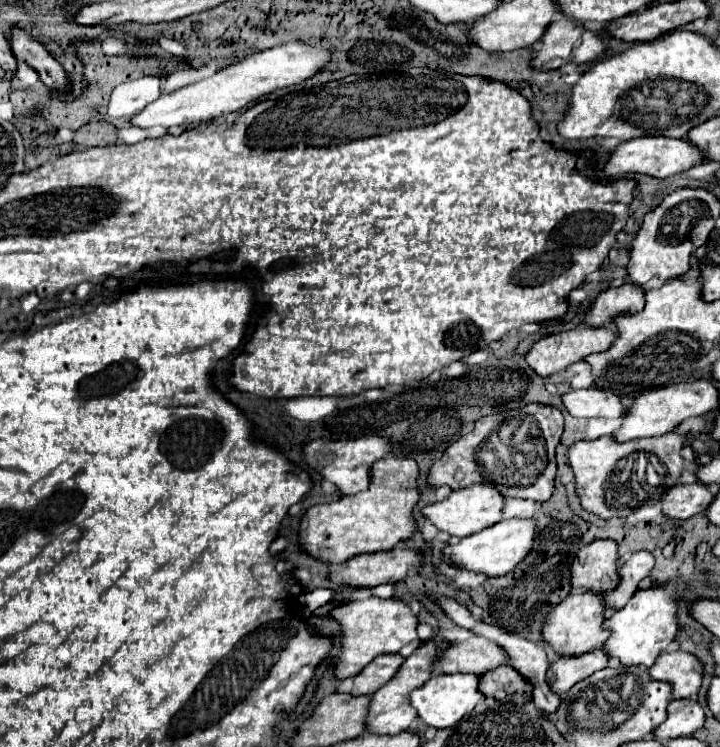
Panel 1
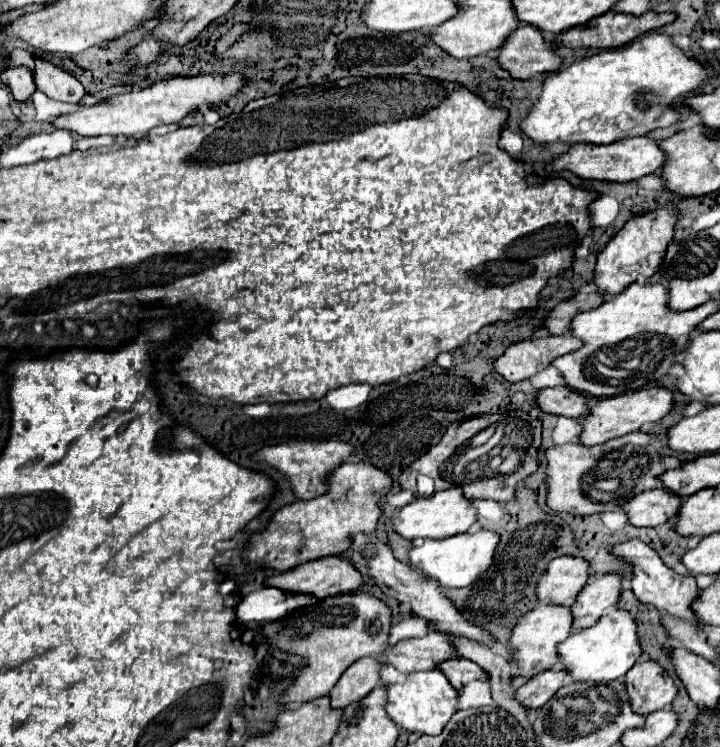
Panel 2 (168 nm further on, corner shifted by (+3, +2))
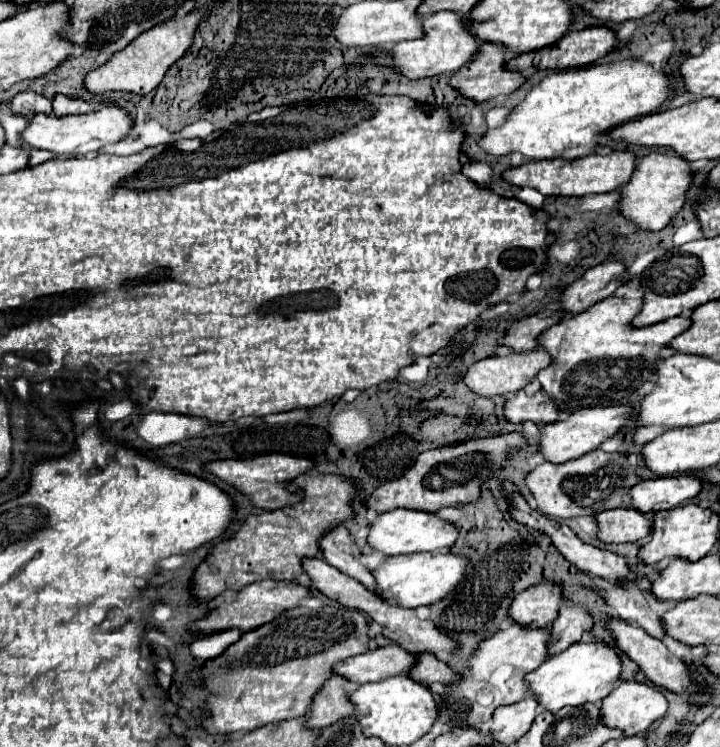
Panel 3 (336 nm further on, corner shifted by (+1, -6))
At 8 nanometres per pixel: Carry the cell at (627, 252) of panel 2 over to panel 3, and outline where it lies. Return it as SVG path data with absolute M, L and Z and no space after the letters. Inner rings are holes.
M606 261L588 269L578 281L566 287L560 303L570 315L590 309L598 301L610 297L626 277L626 265L622 261Z

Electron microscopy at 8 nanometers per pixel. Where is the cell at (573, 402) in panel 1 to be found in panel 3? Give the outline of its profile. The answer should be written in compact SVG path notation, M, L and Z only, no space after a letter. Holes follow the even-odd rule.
M518 391L514 397L508 397L504 417L512 423L556 423L560 409L548 393L536 393L534 397L528 397L524 391Z

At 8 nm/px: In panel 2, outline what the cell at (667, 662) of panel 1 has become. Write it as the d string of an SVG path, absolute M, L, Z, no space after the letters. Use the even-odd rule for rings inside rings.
M638 659L636 665L624 675L624 685L632 711L638 715L660 711L676 697L674 679L664 677L662 667L650 659Z

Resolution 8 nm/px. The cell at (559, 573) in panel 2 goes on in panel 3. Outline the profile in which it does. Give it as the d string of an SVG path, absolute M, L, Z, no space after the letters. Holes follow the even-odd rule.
M544 579L514 597L514 603L510 605L510 617L526 627L550 629L558 617L562 601L562 585Z

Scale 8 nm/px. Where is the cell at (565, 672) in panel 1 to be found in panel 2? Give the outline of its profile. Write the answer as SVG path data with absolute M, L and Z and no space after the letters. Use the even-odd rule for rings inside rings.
M544 671L532 679L528 679L522 687L514 691L514 699L526 707L526 709L538 709L542 707L548 699L554 697L554 693L570 681L568 673L564 671Z

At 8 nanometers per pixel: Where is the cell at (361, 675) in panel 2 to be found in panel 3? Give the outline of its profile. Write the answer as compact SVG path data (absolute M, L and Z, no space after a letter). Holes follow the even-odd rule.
M334 675L330 677L330 681L326 681L326 687L322 687L322 693L314 697L314 705L310 707L310 717L308 717L310 727L322 729L354 713L356 707L350 701L350 693L346 691L348 683L350 681L340 675Z

